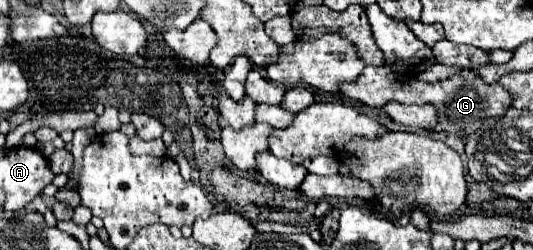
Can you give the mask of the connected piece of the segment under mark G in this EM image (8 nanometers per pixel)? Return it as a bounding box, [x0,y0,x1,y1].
[340,66,512,138]

